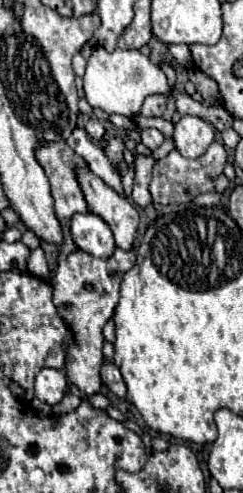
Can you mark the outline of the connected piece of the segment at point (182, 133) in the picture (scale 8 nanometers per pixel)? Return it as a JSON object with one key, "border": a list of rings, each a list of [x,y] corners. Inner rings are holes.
{"border":[[[183,115],[173,129],[173,141],[183,157],[201,157],[213,143],[213,125],[195,115]]]}

